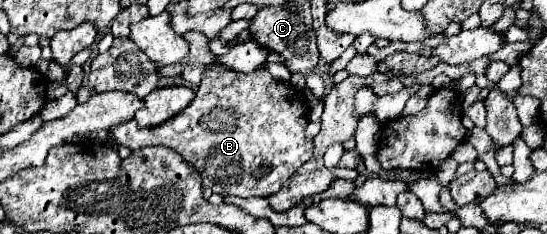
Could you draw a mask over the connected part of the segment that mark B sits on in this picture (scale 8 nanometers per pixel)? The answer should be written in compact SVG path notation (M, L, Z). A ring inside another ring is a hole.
M210 64L202 74L198 92L188 108L170 118L166 124L156 128L138 128L134 120L128 124L112 126L108 132L120 144L130 150L142 146L162 144L174 148L182 158L196 166L204 178L204 186L216 194L232 194L240 198L248 196L272 196L282 188L282 184L312 156L312 142L304 138L304 126L308 124L308 100L302 90L276 82L270 72L260 66L248 74L226 68L224 64Z

